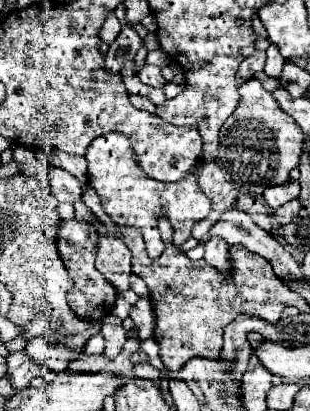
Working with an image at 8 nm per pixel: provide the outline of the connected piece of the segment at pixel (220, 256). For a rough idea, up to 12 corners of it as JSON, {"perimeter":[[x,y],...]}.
{"perimeter":[[221,237],[205,245],[205,261],[229,277],[229,245]]}

